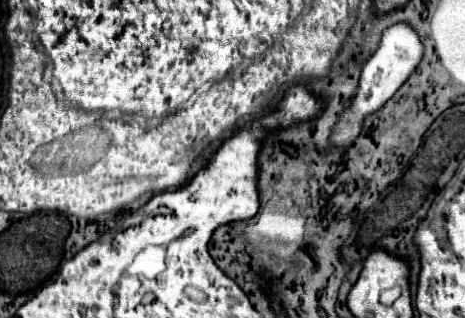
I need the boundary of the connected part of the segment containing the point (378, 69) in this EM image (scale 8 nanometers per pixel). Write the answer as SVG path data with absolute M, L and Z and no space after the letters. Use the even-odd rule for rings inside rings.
M397 23L389 29L385 29L383 37L381 37L381 43L379 43L379 49L371 55L371 59L361 69L361 79L359 79L355 99L351 99L351 105L343 111L339 123L333 129L331 145L347 147L349 143L353 143L355 137L359 135L359 131L361 131L363 119L369 113L381 109L393 97L393 93L417 69L417 65L421 63L421 57L423 57L423 45L421 45L417 33L413 31L413 27L409 23Z

